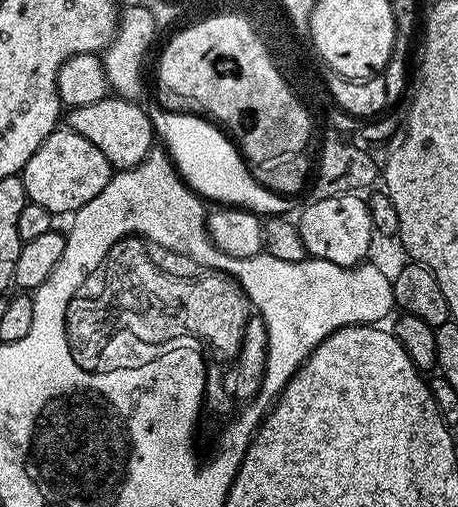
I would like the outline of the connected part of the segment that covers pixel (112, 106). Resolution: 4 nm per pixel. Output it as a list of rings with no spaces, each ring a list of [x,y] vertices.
[[[106,98],[91,102],[91,106],[79,106],[68,109],[68,131],[79,134],[91,142],[91,146],[103,153],[103,158],[117,170],[133,168],[141,163],[155,144],[155,133],[152,122],[144,107],[137,105],[129,98]]]

